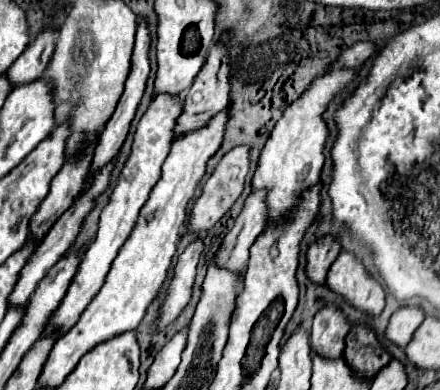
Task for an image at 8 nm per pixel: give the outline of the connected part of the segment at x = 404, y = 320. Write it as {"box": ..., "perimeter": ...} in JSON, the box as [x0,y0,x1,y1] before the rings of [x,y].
{"box":[385,307,423,347],"perimeter":[[[403,307],[395,311],[385,329],[385,339],[397,347],[407,347],[417,327],[423,323],[423,311],[417,307]]]}

